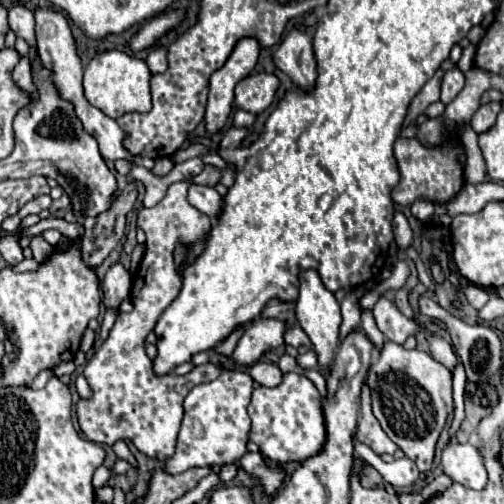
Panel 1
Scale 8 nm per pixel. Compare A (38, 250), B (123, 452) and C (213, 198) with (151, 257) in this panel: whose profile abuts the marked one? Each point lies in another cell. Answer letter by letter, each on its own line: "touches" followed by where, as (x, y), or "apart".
A: apart
B: touches (115, 441)
C: touches (192, 204)

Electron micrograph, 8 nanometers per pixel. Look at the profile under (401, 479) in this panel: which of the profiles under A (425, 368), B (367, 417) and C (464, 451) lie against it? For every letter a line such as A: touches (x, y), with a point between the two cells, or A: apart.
A: touches (415, 464)
B: touches (366, 445)
C: apart

